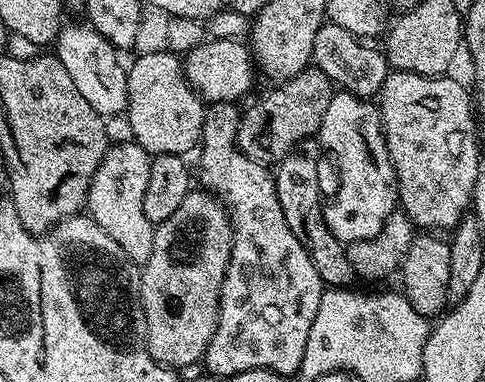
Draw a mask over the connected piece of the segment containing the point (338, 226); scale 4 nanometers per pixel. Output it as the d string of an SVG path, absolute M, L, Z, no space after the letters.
M335 92L316 137L338 164L338 194L324 209L332 235L343 243L367 241L380 235L386 221L395 213L399 199L396 171L384 139L377 104L352 93Z

